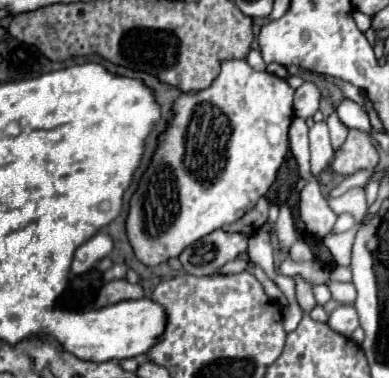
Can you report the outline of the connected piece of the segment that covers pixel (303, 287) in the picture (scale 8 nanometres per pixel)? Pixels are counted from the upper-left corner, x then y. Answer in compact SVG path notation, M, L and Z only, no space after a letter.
M294 276L292 278L296 282L296 300L300 304L302 310L312 310L316 300L314 300L314 294L312 294L312 286L302 278L302 276Z

